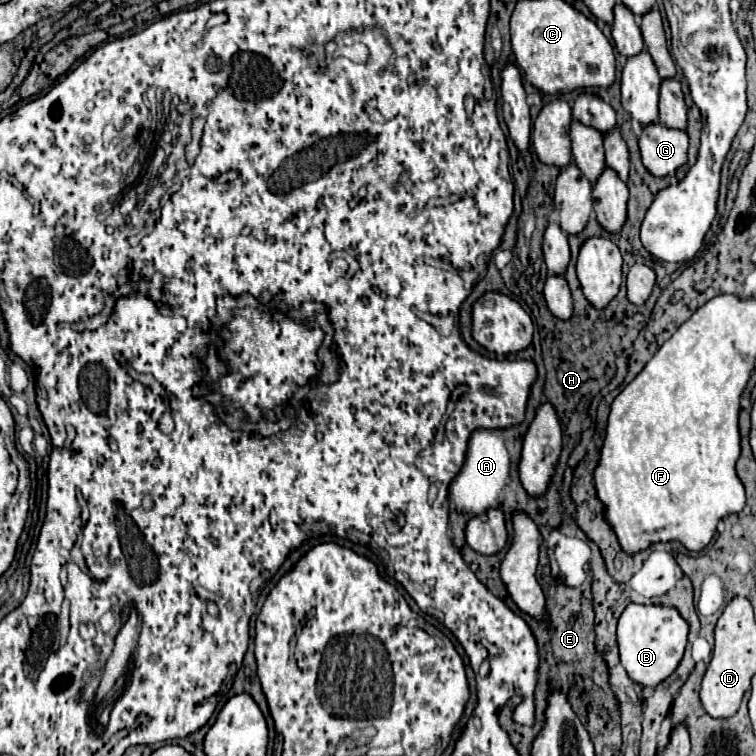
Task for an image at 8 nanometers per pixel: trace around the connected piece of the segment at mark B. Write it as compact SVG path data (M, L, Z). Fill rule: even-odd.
M628 604L618 620L620 660L628 676L648 688L666 680L680 664L688 642L688 622L672 606L662 604Z

